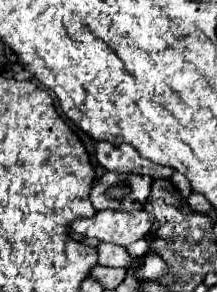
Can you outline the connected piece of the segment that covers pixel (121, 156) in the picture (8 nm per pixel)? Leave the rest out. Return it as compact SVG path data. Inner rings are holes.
M97 142L95 158L105 170L113 170L113 172L135 172L151 178L169 178L175 172L163 166L155 166L153 162L141 158L131 144L115 146L109 142Z

